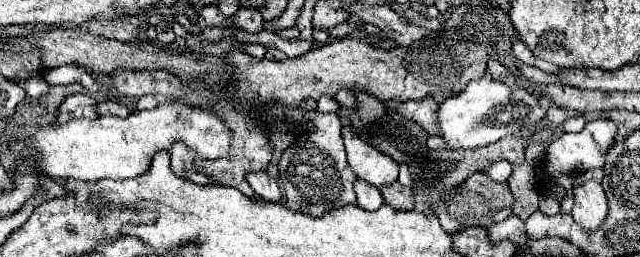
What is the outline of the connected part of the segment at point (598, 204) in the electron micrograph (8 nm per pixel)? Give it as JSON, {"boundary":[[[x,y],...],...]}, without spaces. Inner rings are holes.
{"boundary":[[[586,181],[584,185],[574,189],[574,207],[572,207],[572,219],[586,231],[596,231],[608,215],[606,195],[602,191],[602,185],[596,181]]]}

